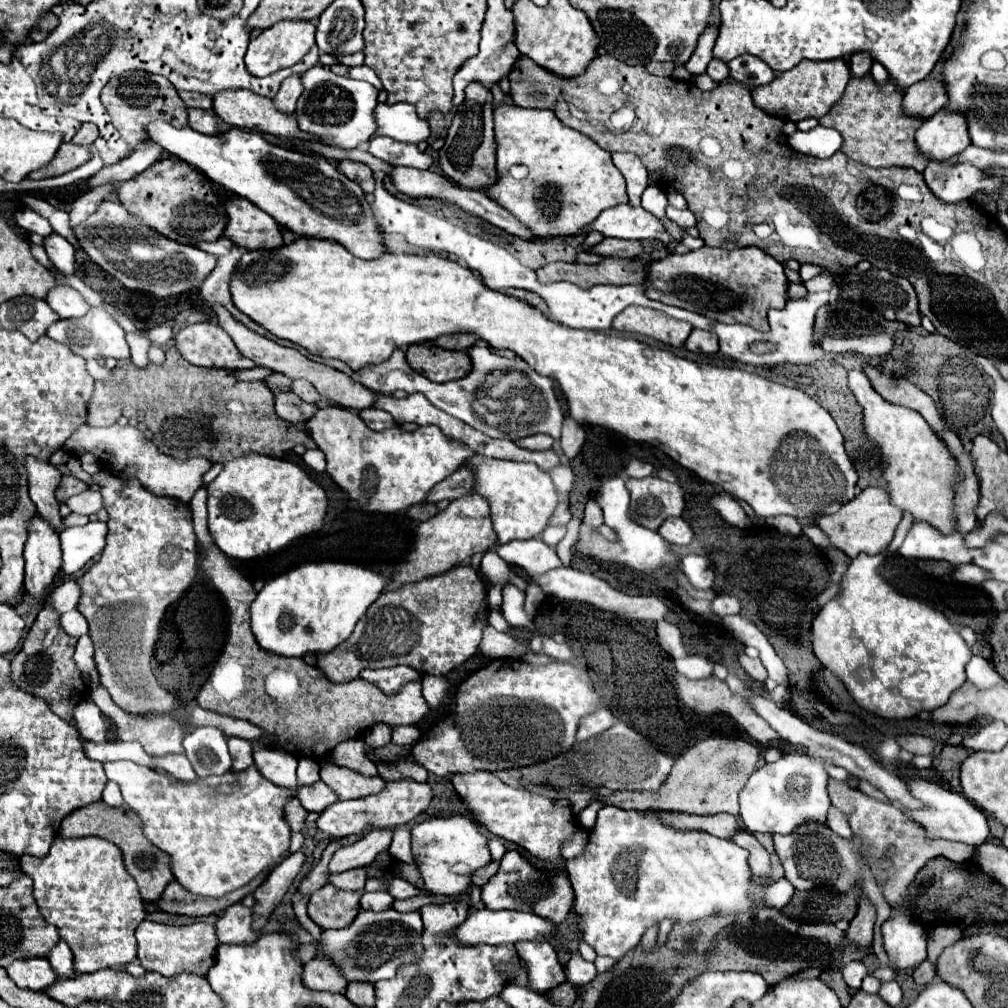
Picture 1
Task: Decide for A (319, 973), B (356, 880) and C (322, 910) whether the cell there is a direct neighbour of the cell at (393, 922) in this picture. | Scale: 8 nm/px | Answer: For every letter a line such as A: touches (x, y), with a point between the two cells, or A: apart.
A: touches (336, 966)
B: apart
C: touches (344, 926)

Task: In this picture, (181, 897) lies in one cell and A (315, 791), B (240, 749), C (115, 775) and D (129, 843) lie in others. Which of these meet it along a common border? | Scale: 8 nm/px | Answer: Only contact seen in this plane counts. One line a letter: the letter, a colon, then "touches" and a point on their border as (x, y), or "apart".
A: apart
B: apart
C: touches (217, 896)
D: touches (163, 890)

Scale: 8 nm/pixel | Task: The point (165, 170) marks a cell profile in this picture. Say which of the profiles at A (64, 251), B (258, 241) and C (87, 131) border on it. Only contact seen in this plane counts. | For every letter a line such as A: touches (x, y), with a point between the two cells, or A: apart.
A: apart
B: touches (227, 217)
C: apart

